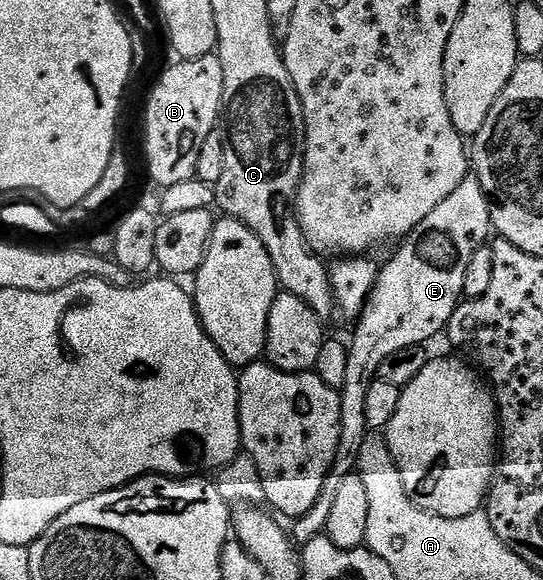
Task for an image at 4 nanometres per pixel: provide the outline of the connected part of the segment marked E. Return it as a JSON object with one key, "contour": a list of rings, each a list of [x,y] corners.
{"contour":[[[468,177],[398,244],[399,252],[387,264],[384,262],[380,266],[375,288],[354,324],[355,336],[349,339],[345,385],[338,388],[341,437],[337,441],[337,453],[333,457],[331,471],[325,477],[325,485],[321,485],[321,497],[313,501],[313,509],[309,509],[309,513],[294,520],[293,539],[296,544],[302,545],[326,532],[329,513],[341,481],[345,481],[347,475],[356,474],[361,445],[369,434],[365,421],[366,395],[382,363],[398,350],[427,345],[434,335],[442,336],[446,332],[448,321],[465,299],[465,269],[469,269],[475,250],[484,246],[492,235],[491,201],[485,189],[481,189],[481,181]]]}

